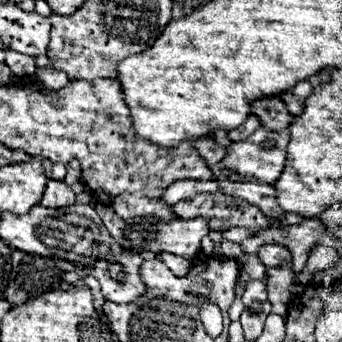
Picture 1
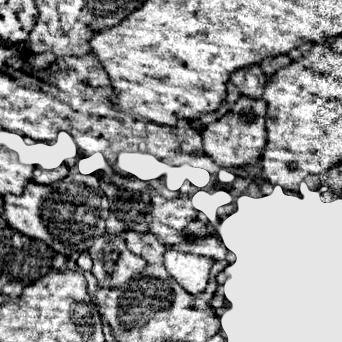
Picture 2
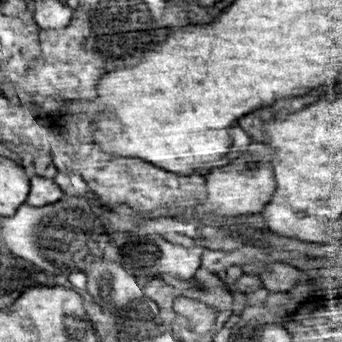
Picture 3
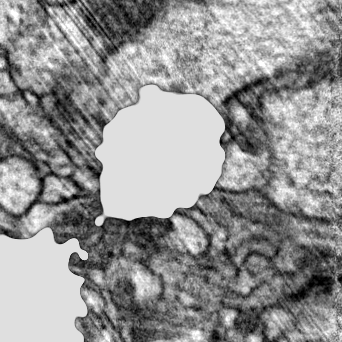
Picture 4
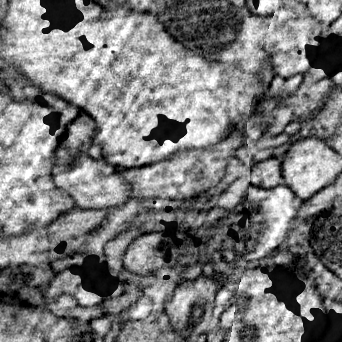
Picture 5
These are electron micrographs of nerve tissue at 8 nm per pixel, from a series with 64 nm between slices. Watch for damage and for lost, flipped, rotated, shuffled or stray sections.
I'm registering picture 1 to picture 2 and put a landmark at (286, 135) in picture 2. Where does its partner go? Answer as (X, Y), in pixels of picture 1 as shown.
(306, 166)

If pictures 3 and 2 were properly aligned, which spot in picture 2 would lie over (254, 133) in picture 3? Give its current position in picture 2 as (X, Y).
(245, 87)

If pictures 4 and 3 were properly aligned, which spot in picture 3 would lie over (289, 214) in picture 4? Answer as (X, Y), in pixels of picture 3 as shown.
(284, 238)

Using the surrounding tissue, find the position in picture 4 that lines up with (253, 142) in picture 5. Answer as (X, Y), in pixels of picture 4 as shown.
(73, 158)

